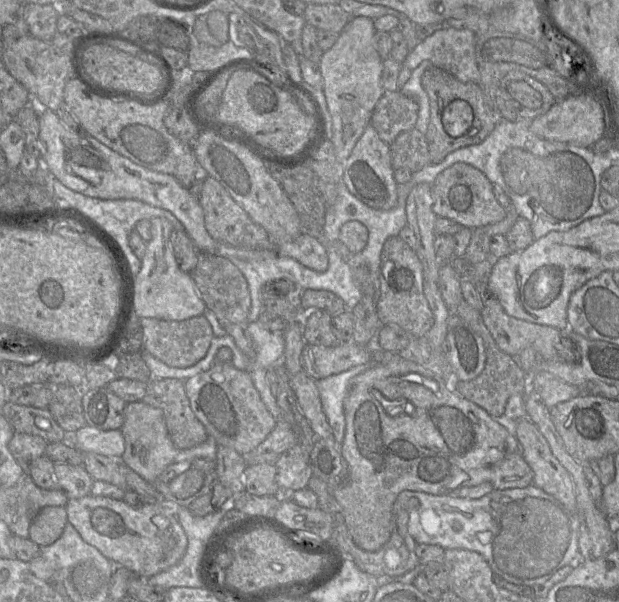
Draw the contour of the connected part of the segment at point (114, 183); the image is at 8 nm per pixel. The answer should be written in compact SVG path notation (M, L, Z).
M48 108L39 111L40 137L46 145L42 160L45 170L73 191L104 199L134 199L171 212L183 225L199 252L216 253L217 245L208 233L199 197L169 175L140 166L113 151L84 130L72 130Z

